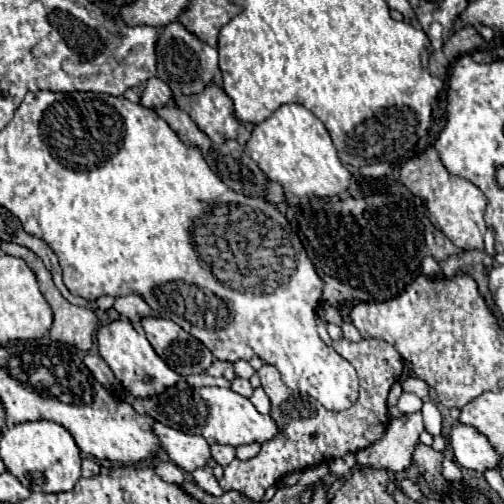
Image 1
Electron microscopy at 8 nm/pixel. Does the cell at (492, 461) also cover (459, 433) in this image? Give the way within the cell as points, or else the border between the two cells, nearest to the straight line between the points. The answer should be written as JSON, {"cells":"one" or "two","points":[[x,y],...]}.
{"cells":"one","points":[[476,457],[464,451]]}

